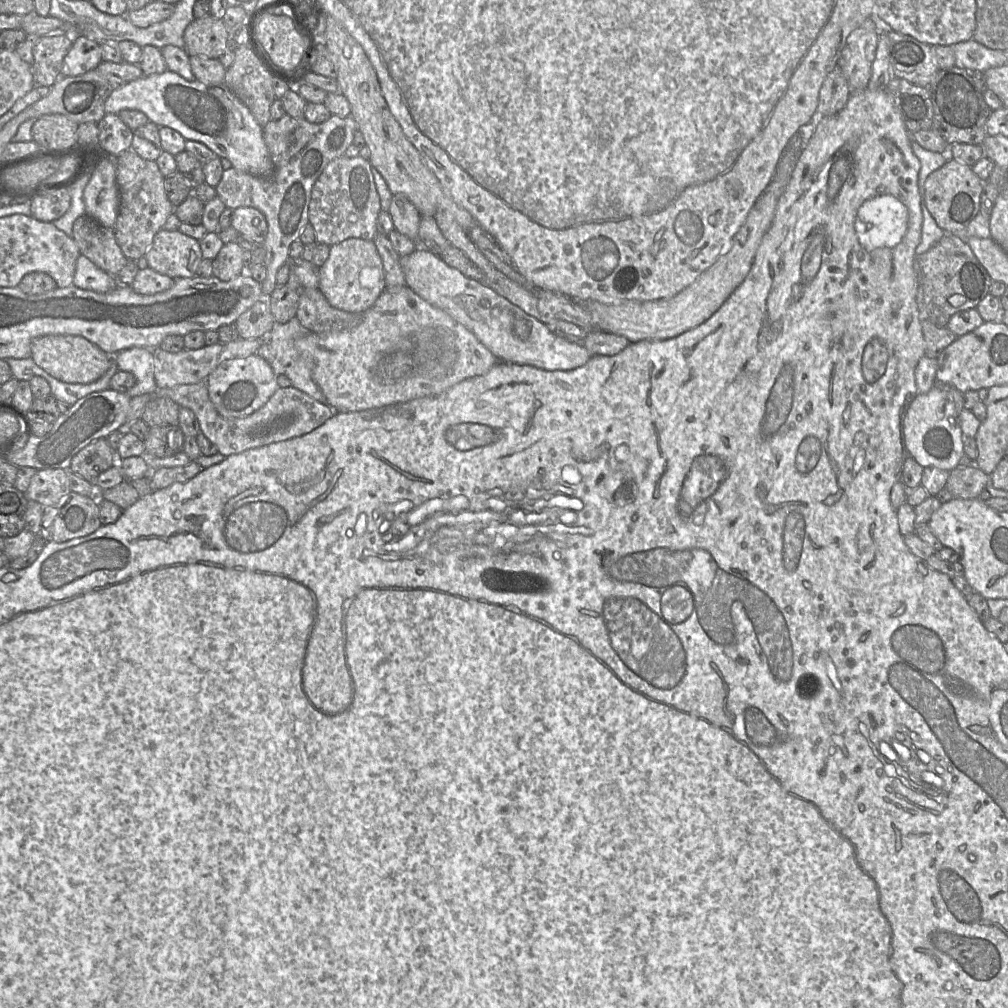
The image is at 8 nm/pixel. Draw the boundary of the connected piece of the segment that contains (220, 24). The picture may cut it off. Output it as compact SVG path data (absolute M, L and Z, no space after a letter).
M212 15L194 19L184 32L184 49L189 56L219 59L231 42L223 19Z

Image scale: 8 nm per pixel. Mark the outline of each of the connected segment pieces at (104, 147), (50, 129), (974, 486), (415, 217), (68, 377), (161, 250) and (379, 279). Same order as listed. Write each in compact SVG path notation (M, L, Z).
M107 113L98 122L98 148L102 154L114 159L131 149L133 131L118 114Z
M47 114L35 120L33 141L45 150L68 150L77 141L78 124L62 114Z
M975 464L970 466L958 465L949 471L945 488L953 498L978 498L989 482L989 475Z
M395 194L392 197L389 212L394 228L408 238L417 241L422 214L405 196Z
M48 335L31 342L31 357L40 368L55 379L74 384L88 384L98 380L110 367L108 355L81 336Z
M164 229L155 234L144 257L148 267L173 279L195 276L203 259L198 240L178 230Z
M349 238L330 246L329 257L319 268L318 289L331 306L345 312L366 312L386 289L382 258L372 240Z

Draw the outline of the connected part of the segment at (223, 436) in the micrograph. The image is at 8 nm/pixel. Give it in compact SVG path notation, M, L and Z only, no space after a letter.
M200 381L173 388L157 387L152 393L131 397L126 422L140 419L145 406L159 397L168 397L180 407L191 409L198 419L202 433L216 445L218 452L225 457L310 433L337 414L337 411L328 404L321 403L305 392L291 386L279 387L260 409L248 416L225 418L218 413L211 402L206 381Z

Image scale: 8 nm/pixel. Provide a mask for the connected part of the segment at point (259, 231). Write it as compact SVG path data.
M239 207L233 210L231 218L232 227L259 246L262 246L268 232L265 215L252 207Z

